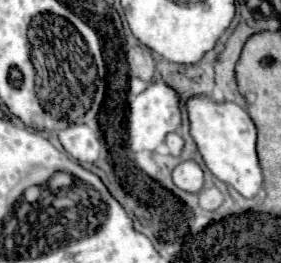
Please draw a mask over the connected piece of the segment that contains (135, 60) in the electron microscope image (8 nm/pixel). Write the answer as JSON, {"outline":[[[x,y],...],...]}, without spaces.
{"outline":[[[137,46],[137,48],[131,48],[127,52],[127,62],[129,62],[129,70],[133,76],[145,80],[145,82],[151,82],[153,80],[153,74],[155,74],[155,60],[151,56],[151,52],[143,46]]]}

